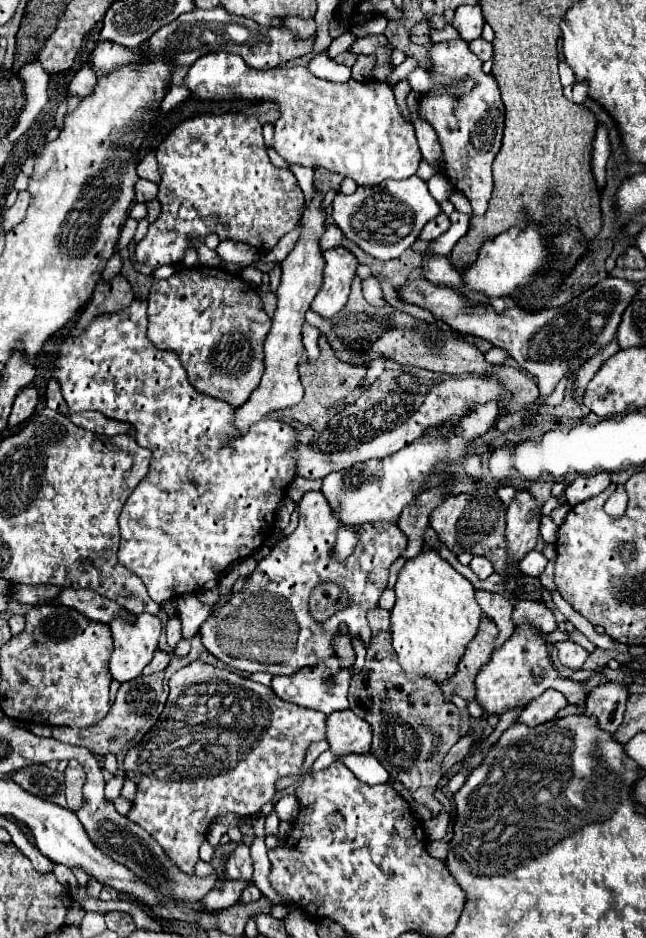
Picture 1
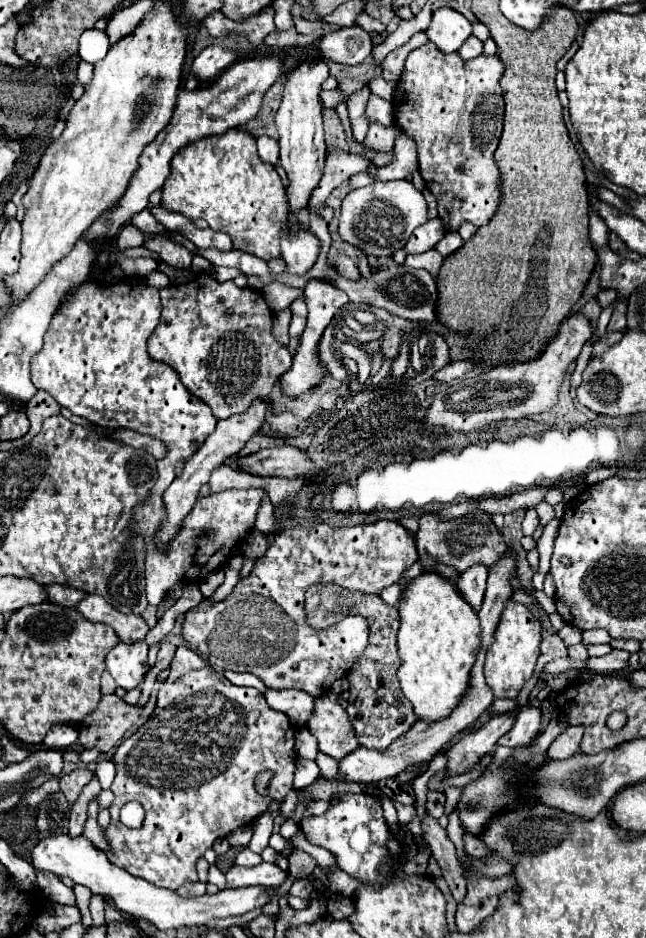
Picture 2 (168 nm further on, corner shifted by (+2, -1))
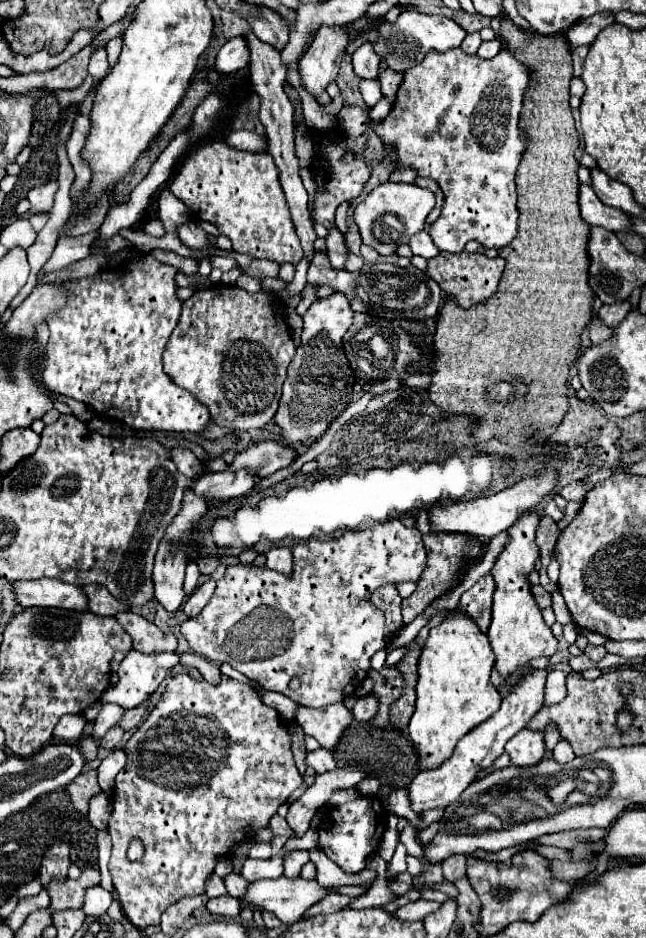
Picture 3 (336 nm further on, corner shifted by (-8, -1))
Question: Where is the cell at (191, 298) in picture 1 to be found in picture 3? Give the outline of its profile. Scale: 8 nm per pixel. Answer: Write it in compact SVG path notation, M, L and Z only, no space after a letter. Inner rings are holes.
M212 286L208 290L196 290L196 294L182 304L180 322L164 350L164 372L208 408L214 424L246 432L264 428L276 414L286 368L294 354L296 346L284 322L284 310L280 318L270 294L262 290L250 294L238 286Z

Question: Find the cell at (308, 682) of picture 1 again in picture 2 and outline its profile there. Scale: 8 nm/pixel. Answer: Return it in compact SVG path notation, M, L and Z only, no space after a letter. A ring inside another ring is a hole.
M268 688L264 692L264 696L266 696L266 702L270 704L270 708L288 714L290 722L296 728L306 726L306 722L314 714L316 696L312 696L312 694L304 692L304 690L294 690L294 688L272 690L272 688Z

